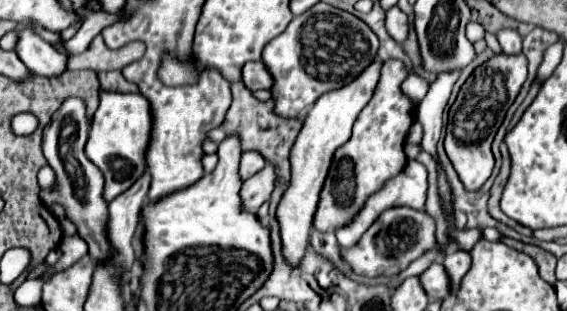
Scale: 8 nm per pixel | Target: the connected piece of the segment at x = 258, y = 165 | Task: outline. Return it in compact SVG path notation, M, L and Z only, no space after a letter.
M256 151L242 153L242 157L240 157L240 167L238 167L238 175L240 175L242 181L244 181L244 179L252 177L256 171L260 171L264 165L266 165L266 163L264 163L262 155L258 155Z

